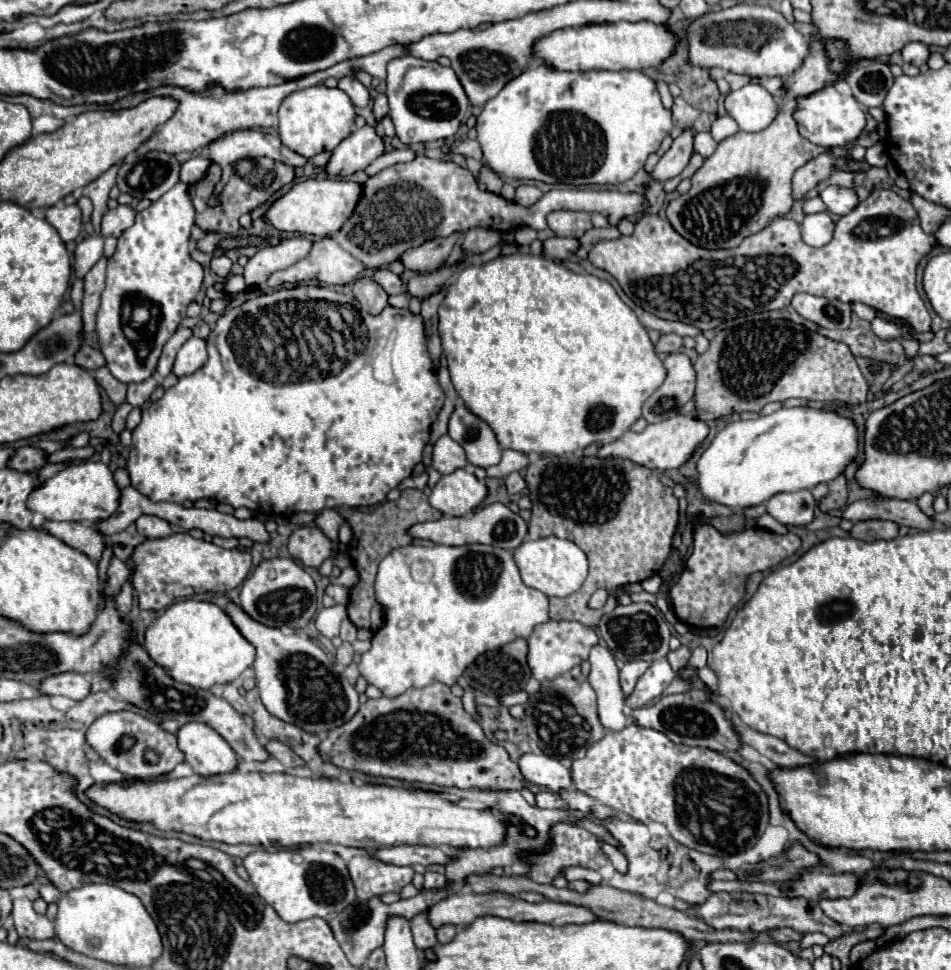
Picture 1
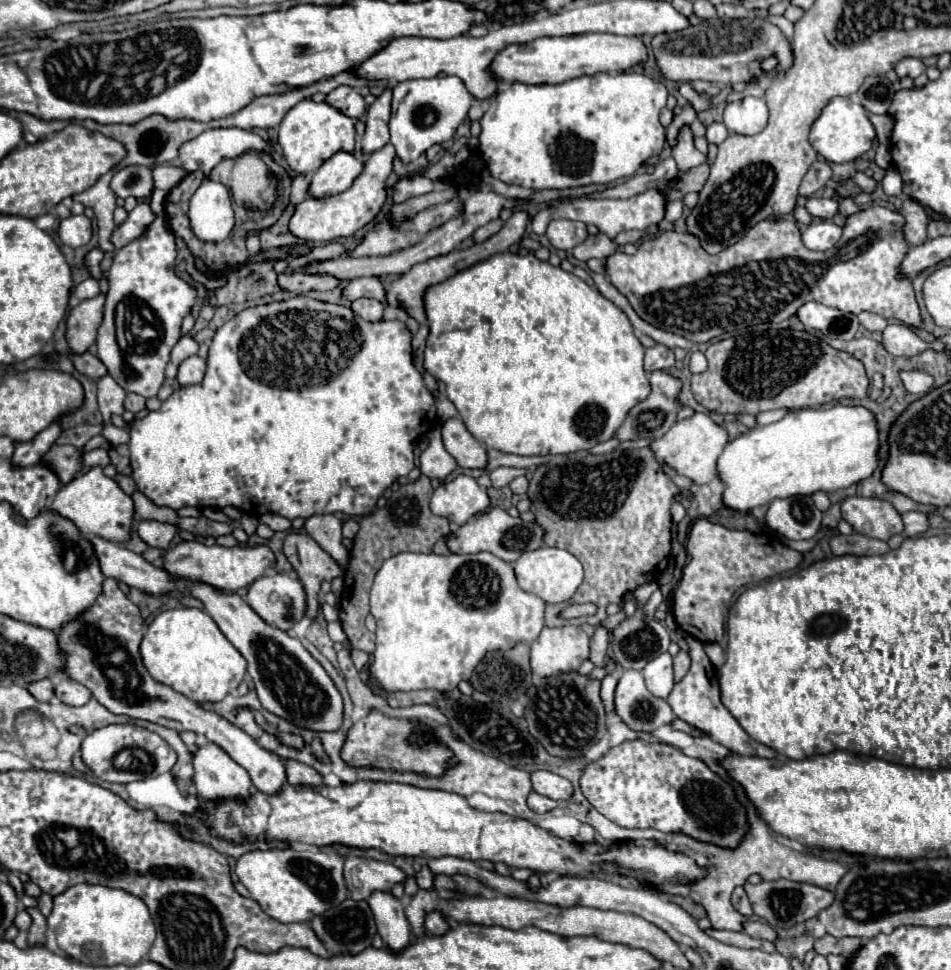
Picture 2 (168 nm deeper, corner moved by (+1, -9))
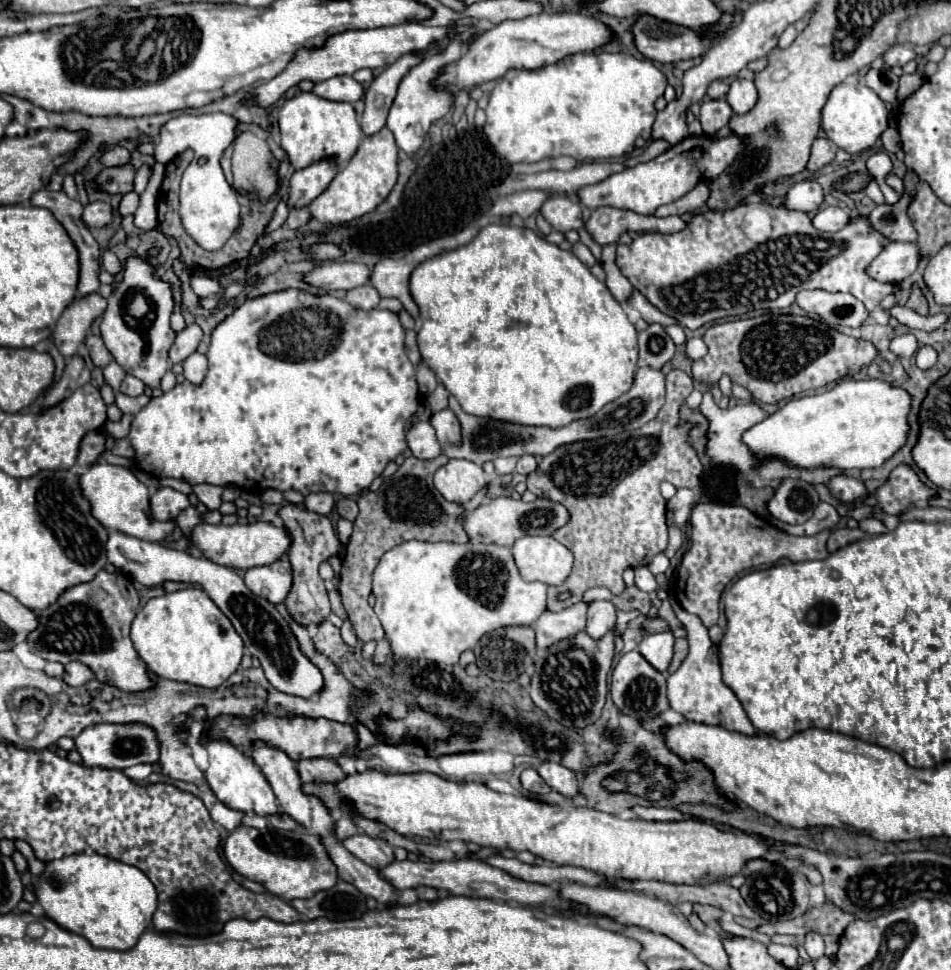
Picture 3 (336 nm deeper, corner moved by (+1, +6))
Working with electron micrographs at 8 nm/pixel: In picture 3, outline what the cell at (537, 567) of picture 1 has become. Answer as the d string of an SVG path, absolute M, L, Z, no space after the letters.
M521 537L511 547L519 573L525 581L561 585L573 567L571 551L553 537Z

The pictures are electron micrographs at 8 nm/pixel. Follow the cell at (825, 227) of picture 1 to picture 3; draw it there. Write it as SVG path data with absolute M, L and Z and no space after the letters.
M827 207L823 211L819 211L813 219L813 225L819 231L839 231L849 223L849 215L839 209L839 207Z

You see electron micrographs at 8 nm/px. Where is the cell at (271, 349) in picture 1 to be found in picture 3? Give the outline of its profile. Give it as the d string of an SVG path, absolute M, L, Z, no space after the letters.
M297 289L277 291L269 293L257 299L245 301L241 307L237 307L225 321L221 321L211 335L211 345L207 351L209 359L209 373L203 381L203 385L191 385L189 381L177 383L171 391L167 391L163 397L153 397L147 407L143 407L129 431L129 441L135 449L135 461L137 465L157 477L175 477L183 479L189 485L195 483L211 483L211 485L227 485L235 483L241 489L247 491L265 491L269 487L287 491L295 489L303 495L315 493L315 491L327 491L327 493L341 493L341 495L359 495L365 489L369 489L371 481L383 473L389 461L393 461L397 455L401 455L407 449L405 441L405 423L409 417L417 411L421 403L421 395L415 381L415 365L409 361L405 353L405 331L399 323L399 317L391 311L383 309L371 309L361 311L347 305L347 301L321 295L315 297L311 293L303 293Z

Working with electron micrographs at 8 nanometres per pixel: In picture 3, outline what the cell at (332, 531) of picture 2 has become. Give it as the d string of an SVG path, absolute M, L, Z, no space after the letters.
M309 493L307 497L305 497L305 507L309 509L309 511L315 511L315 513L323 513L323 515L327 515L331 509L333 509L333 495L331 493Z

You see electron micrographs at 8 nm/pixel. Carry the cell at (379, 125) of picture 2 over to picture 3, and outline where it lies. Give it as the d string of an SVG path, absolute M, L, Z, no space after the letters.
M433 43L425 53L405 53L371 81L363 97L365 113L361 117L361 129L365 135L373 135L385 127L387 113L397 95L397 85L407 75L407 71L427 55L437 55L437 53L441 53L441 47L437 43Z

